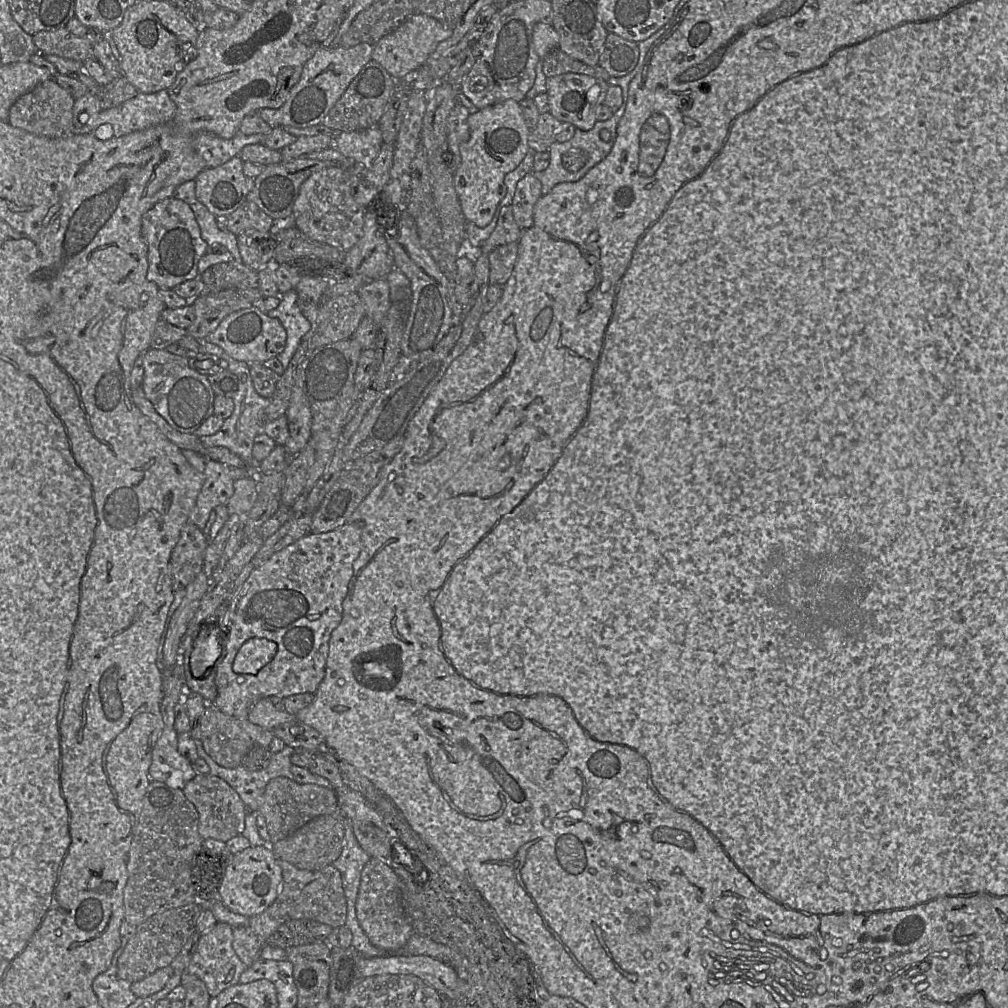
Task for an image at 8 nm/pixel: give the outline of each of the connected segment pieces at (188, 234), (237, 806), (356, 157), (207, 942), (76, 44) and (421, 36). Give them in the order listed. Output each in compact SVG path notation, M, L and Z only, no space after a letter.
M173 197L157 202L142 217L142 236L147 244L148 271L146 277L159 289L173 289L187 280L199 278L198 262L209 251L209 247L201 236L194 212L186 202Z
M197 774L183 788L186 798L195 806L199 814L199 834L206 839L227 842L242 835L245 828L247 809L238 793L223 779L211 774Z
M378 126L364 130L336 132L333 147L355 163L370 165L383 145Z
M218 922L202 933L187 971L201 979L210 996L216 998L226 988L239 983L246 968L233 948L233 927Z
M66 28L41 31L32 38L38 48L38 53L43 55L56 55L81 63L94 59L93 45L86 39L75 36Z
M413 14L377 42L373 47L372 60L380 64L393 79L407 79L423 65L440 42L451 36L452 31L453 28L428 15Z

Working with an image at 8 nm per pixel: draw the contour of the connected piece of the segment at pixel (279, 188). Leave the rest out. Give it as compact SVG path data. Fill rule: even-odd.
M297 158L268 165L254 179L254 187L248 193L246 200L255 203L262 211L268 214L275 221L276 228L293 227L293 207L302 183L311 174L330 166L335 165L332 162L306 158Z

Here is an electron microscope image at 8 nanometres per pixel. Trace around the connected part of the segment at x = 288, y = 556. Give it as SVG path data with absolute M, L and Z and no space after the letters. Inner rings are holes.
M345 524L335 530L332 530L330 532L326 532L326 533L320 533L320 534L313 534L310 533L304 537L302 537L301 539L297 540L295 543L285 547L284 549L280 550L279 552L273 554L267 561L265 561L262 565L260 565L259 567L255 567L254 570L251 572L250 576L248 577L248 579L244 582L242 588L238 591L238 593L234 596L234 598L232 599L232 601L230 602L230 610L228 611L228 616L227 616L227 631L225 633L223 633L223 637L222 637L222 653L220 654L219 660L217 661L216 664L216 677L215 677L215 682L216 682L216 686L217 686L217 697L214 700L213 704L208 704L208 705L214 705L216 708L218 708L221 712L223 712L226 715L238 718L238 719L248 719L248 714L250 711L250 708L252 707L252 705L257 702L258 700L262 699L262 698L269 698L272 696L279 696L280 698L284 699L287 698L291 695L296 695L296 694L303 694L303 693L313 693L315 694L321 681L323 680L324 676L325 676L325 669L326 669L326 661L328 658L328 653L329 653L329 641L330 641L330 637L331 637L331 633L332 631L340 624L341 622L341 618L342 618L342 611L343 611L343 601L347 595L348 592L348 588L349 588L349 584L350 584L350 580L351 577L353 575L353 563L354 561L357 559L357 557L359 556L359 553L361 551L361 530L353 524ZM250 638L266 638L268 640L271 640L273 642L275 642L277 644L277 653L274 657L274 659L267 664L265 667L263 667L257 674L255 675L251 675L251 674L237 674L233 671L232 669L232 665L233 665L233 661L235 659L235 656L237 654L237 652L239 651L240 647Z

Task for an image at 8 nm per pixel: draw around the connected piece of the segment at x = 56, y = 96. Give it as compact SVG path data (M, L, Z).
M54 78L38 84L22 95L10 108L7 122L37 136L52 139L66 138L74 134L73 107L75 99L61 88Z

